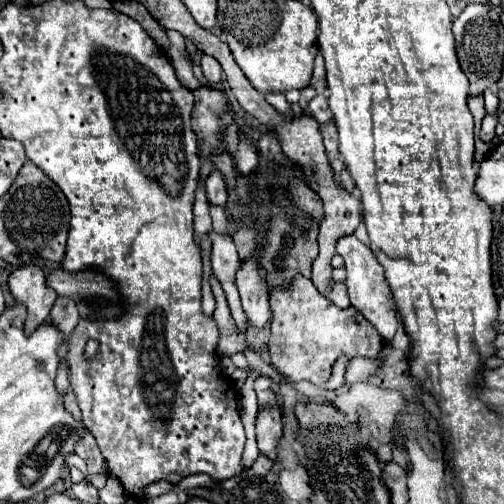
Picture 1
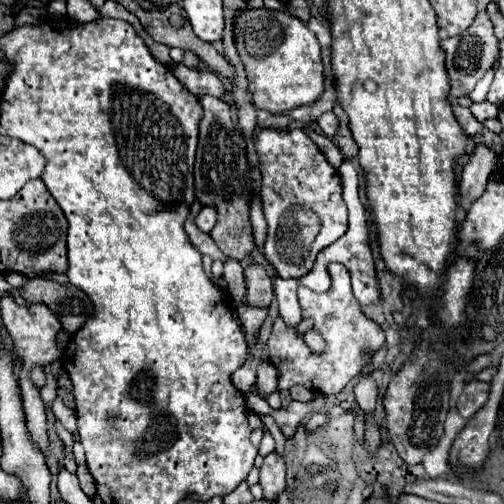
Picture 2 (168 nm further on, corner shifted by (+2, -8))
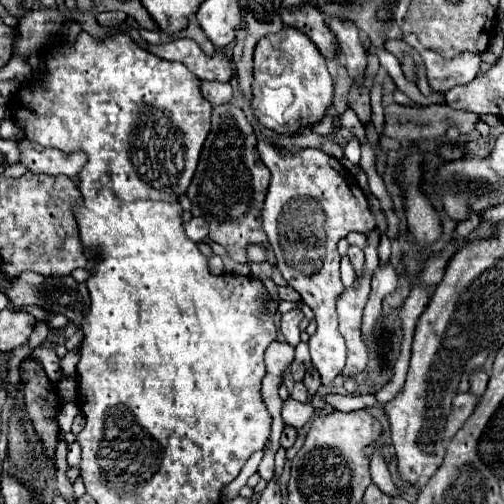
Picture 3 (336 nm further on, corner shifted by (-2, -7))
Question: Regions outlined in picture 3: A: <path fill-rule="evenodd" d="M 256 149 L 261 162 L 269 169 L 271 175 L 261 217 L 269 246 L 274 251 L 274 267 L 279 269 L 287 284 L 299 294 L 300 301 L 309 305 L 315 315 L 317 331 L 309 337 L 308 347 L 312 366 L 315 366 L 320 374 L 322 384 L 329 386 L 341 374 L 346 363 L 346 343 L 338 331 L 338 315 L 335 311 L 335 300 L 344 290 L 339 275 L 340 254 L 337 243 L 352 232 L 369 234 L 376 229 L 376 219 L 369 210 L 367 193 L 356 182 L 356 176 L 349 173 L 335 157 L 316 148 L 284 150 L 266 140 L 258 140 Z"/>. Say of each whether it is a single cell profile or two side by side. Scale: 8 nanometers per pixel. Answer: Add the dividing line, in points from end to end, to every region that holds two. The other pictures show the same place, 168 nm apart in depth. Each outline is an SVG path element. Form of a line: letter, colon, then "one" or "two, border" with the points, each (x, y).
A: one

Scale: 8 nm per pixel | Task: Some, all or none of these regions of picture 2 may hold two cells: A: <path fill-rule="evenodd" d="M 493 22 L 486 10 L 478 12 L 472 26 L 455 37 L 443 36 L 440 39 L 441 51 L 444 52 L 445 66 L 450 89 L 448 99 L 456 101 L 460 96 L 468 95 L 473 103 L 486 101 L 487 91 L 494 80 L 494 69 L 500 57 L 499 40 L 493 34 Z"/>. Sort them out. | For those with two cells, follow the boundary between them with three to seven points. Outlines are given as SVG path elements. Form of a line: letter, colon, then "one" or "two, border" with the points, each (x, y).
A: two, border (497, 61), (478, 80), (468, 95)

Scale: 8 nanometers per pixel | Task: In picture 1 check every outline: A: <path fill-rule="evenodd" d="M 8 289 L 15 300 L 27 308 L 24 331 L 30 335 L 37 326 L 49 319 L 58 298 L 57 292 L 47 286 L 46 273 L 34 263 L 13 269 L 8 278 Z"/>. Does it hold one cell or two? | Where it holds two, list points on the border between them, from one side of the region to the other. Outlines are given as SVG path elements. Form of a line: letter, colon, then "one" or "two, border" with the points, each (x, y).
A: one

